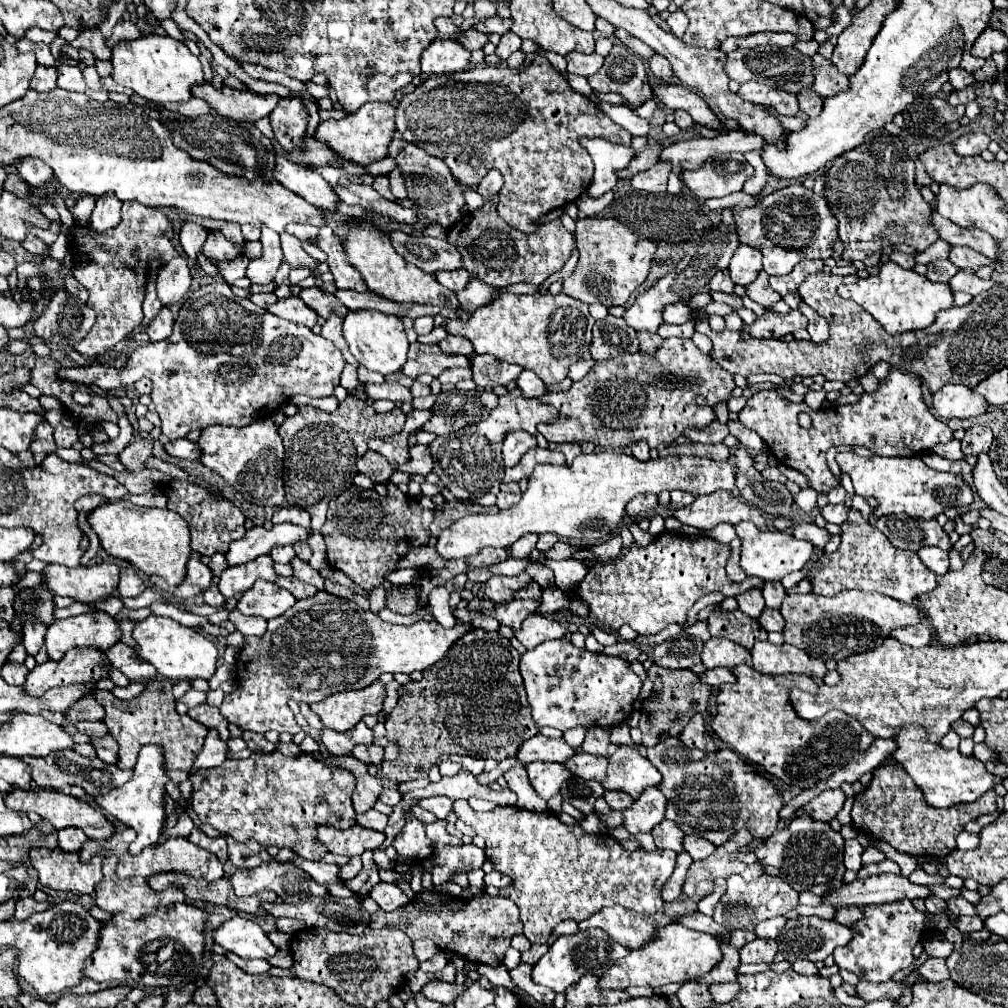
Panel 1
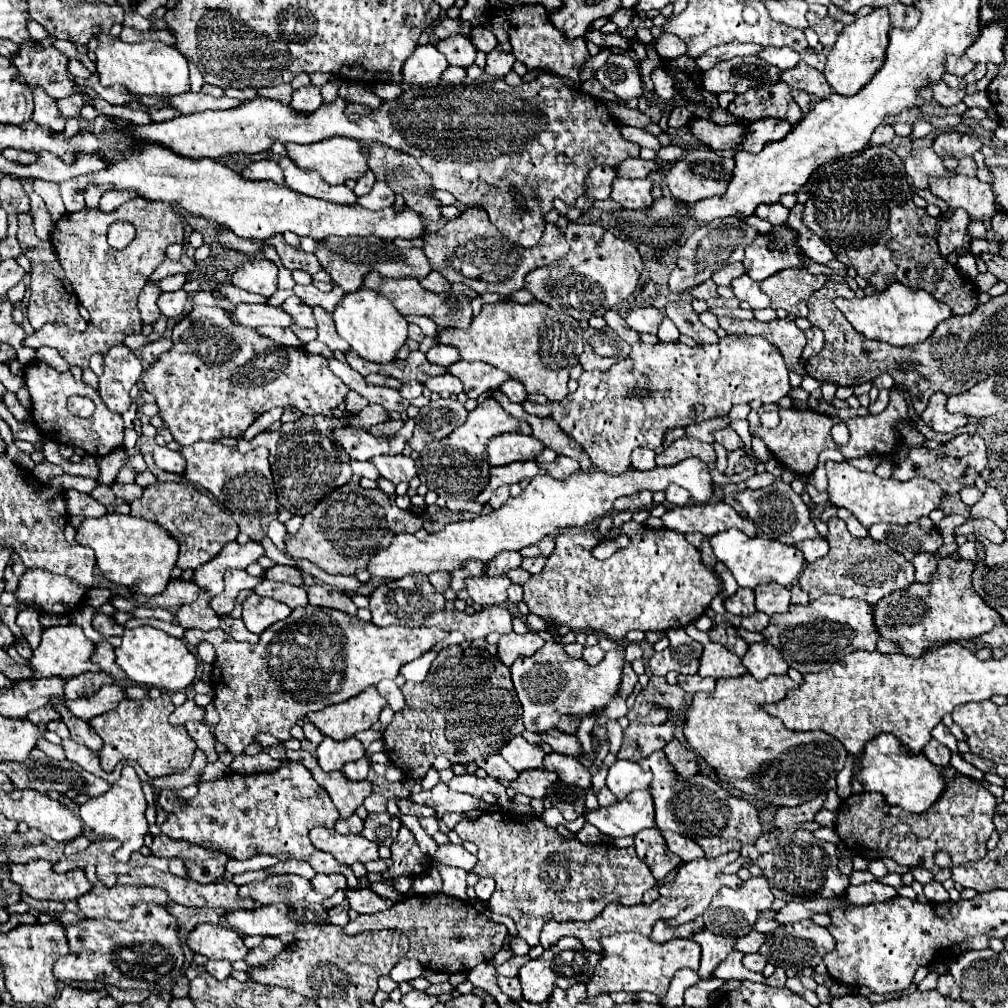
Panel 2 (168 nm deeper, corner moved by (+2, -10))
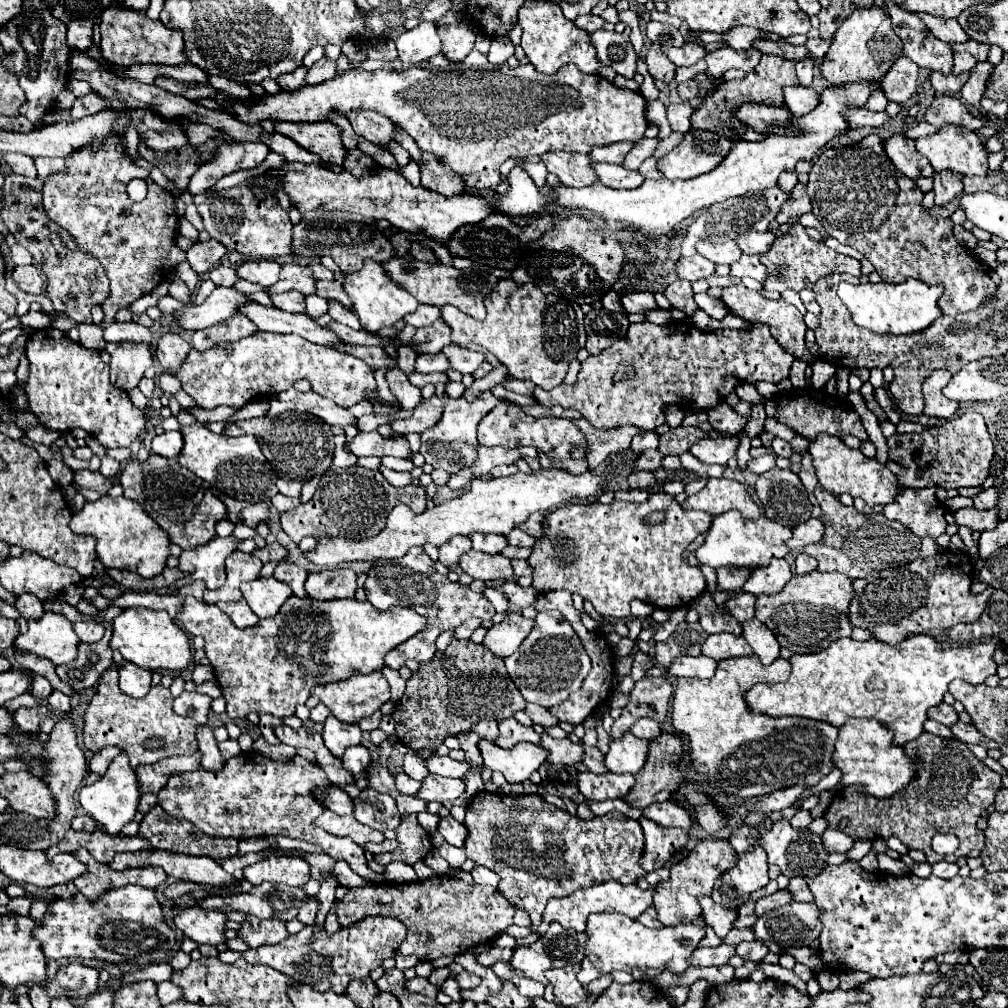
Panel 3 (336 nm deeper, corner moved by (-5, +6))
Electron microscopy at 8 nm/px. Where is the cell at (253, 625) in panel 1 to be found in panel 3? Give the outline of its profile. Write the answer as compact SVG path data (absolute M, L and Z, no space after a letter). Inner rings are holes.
M238 600L238 602L232 602L232 604L216 604L216 606L222 612L226 612L238 628L248 628L248 626L254 626L258 622L256 614L248 608L248 604L244 604L244 600Z

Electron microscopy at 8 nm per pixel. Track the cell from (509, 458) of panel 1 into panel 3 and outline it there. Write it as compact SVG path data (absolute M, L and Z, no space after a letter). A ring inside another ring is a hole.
M502 400L498 406L494 406L488 416L484 416L478 424L478 442L480 446L492 448L492 446L504 446L504 448L522 448L522 446L534 446L548 454L552 460L564 460L570 458L570 452L574 446L586 450L588 442L580 428L572 420L566 418L534 418L526 414L518 404Z

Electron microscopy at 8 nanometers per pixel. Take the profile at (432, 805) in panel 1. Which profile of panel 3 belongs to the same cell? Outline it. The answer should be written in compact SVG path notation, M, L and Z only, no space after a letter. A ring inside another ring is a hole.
M400 772L396 776L396 788L398 788L398 792L412 796L412 794L416 794L420 790L420 782L418 780L412 780L408 774Z

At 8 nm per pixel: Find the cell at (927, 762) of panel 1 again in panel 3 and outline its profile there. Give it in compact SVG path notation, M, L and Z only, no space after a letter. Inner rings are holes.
M860 718L846 720L846 724L838 728L832 764L842 772L842 780L828 792L854 786L856 790L860 788L876 798L888 798L900 788L906 788L912 776L916 776L912 760L904 756L904 750L900 746L892 744L892 732L884 730L884 726L878 724L876 720L860 720Z

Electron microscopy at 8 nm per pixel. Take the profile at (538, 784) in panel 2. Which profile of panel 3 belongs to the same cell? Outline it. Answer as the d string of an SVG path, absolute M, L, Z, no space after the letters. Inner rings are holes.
M480 740L478 750L484 758L484 766L502 772L510 784L528 780L530 774L546 762L546 752L542 752L542 748L538 748L536 744L528 742L518 742L512 748L504 750L496 744L490 744L488 740Z

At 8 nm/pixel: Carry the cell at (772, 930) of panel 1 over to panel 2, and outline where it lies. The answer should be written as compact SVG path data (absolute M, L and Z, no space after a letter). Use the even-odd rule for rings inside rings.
M751 932L749 936L739 938L733 948L739 950L739 952L743 952L743 954L751 954L751 952L759 952L759 948L761 948L763 942L765 942L765 934L761 934L761 932Z

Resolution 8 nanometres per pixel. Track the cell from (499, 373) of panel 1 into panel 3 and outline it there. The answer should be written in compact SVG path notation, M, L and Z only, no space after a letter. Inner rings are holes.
M448 344L442 354L448 358L450 366L454 370L458 370L460 374L472 374L486 358L484 354L480 352L474 352L474 350L468 350L468 348L460 348L456 344Z

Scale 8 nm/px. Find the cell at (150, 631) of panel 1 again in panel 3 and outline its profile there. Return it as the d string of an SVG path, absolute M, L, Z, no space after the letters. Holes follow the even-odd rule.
M144 606L124 608L112 622L110 648L118 650L126 662L150 670L186 670L192 652L186 632L176 626L174 620L164 610L150 610Z

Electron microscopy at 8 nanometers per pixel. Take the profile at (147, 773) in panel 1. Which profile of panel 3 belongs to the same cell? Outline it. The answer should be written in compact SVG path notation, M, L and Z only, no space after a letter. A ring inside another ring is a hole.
M118 754L114 758L114 762L108 766L108 770L106 770L104 776L100 776L94 784L88 784L88 786L80 788L78 798L80 798L82 808L102 826L102 830L106 834L112 834L112 836L120 834L122 826L128 824L134 818L136 806L138 806L138 798L140 798L138 780L136 780L134 770L128 764L128 756Z

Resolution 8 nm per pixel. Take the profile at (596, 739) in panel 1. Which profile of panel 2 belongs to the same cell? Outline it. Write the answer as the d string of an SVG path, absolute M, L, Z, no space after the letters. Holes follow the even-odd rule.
M553 728L553 732L543 732L541 738L559 754L565 754L565 756L571 756L571 758L585 756L585 750L583 750L583 746L581 746L581 742L577 740L575 734L565 734L565 732Z

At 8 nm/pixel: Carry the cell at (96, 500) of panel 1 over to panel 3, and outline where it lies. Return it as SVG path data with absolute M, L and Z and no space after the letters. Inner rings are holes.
M78 470L74 472L74 486L76 488L88 488L88 490L98 490L100 494L106 494L112 488L112 480L102 476L100 472L92 470Z

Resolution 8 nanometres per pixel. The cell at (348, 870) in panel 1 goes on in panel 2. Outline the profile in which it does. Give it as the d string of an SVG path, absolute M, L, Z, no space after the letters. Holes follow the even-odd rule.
M317 874L313 880L311 880L315 892L319 894L325 894L325 896L333 896L339 888L347 888L347 878L341 876L341 874Z

